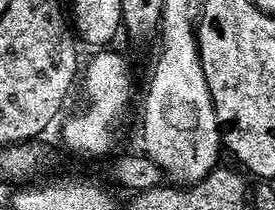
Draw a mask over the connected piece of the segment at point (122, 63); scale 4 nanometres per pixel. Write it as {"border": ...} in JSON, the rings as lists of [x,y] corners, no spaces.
{"border":[[[97,51],[90,59],[89,66],[84,66],[83,76],[79,81],[79,89],[85,92],[85,110],[77,113],[74,117],[69,117],[65,121],[65,126],[61,129],[61,137],[65,140],[65,145],[73,153],[82,153],[85,157],[101,157],[104,153],[109,153],[113,141],[117,137],[116,129],[120,127],[121,120],[125,117],[125,112],[129,109],[129,100],[133,97],[133,77],[129,74],[129,61],[121,53],[107,53],[109,51]]]}

